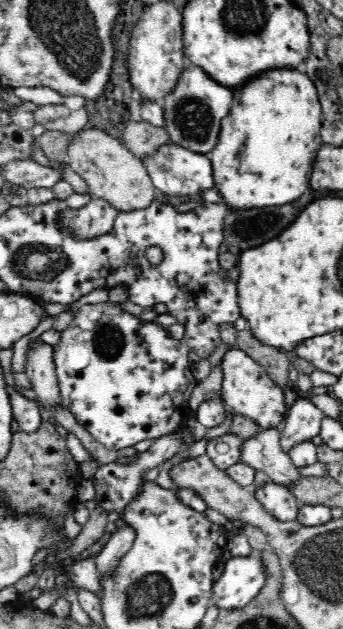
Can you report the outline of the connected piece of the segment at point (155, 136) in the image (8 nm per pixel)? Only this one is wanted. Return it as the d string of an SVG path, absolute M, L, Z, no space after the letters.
M129 119L119 134L124 146L138 157L171 142L166 130L152 126L146 121L133 122Z

